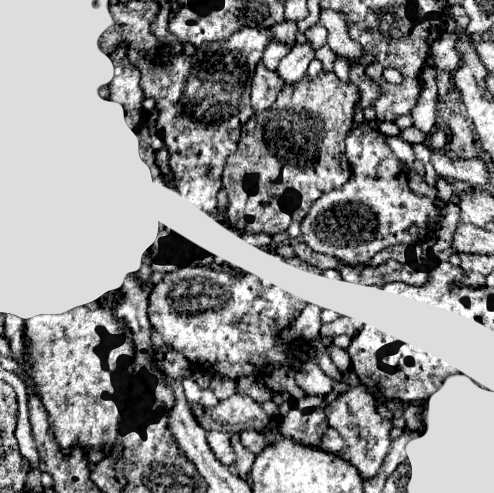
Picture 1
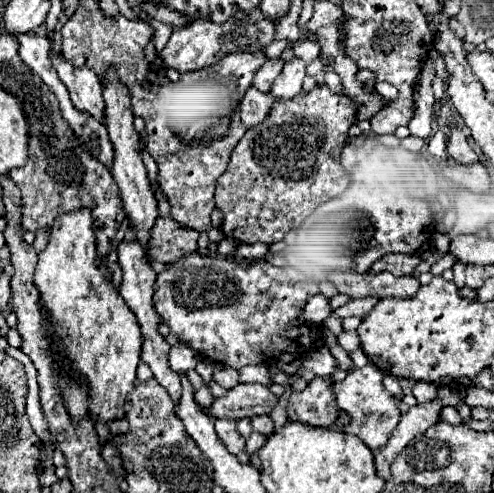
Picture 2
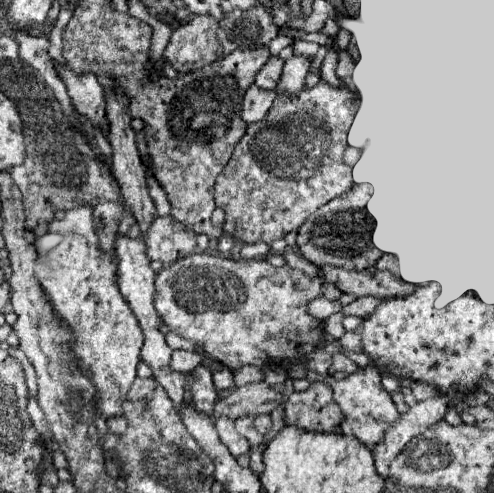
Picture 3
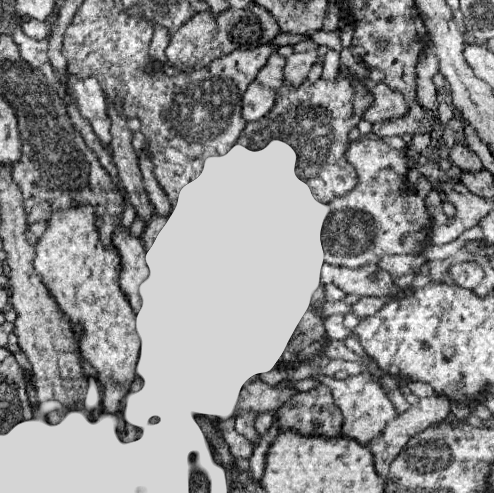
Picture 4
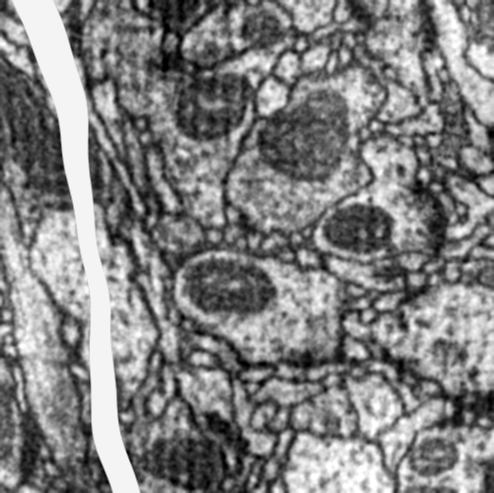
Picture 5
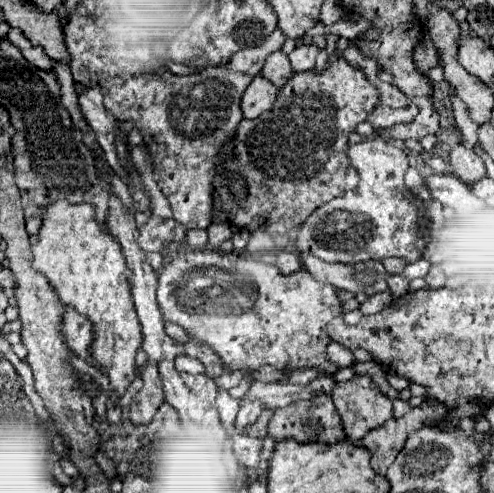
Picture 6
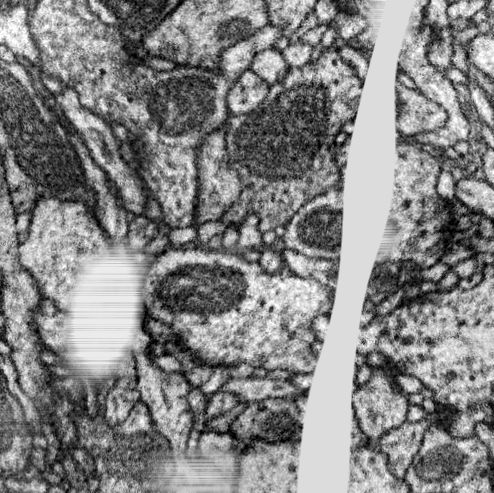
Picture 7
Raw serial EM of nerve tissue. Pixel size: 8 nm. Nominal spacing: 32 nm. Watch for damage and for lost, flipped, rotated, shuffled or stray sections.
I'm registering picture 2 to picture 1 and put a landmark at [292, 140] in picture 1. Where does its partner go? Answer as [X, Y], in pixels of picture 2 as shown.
[285, 156]

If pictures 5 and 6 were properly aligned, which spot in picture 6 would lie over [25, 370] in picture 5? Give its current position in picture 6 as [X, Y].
[33, 368]

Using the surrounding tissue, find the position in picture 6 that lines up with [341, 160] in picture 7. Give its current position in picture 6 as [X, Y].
[359, 163]

